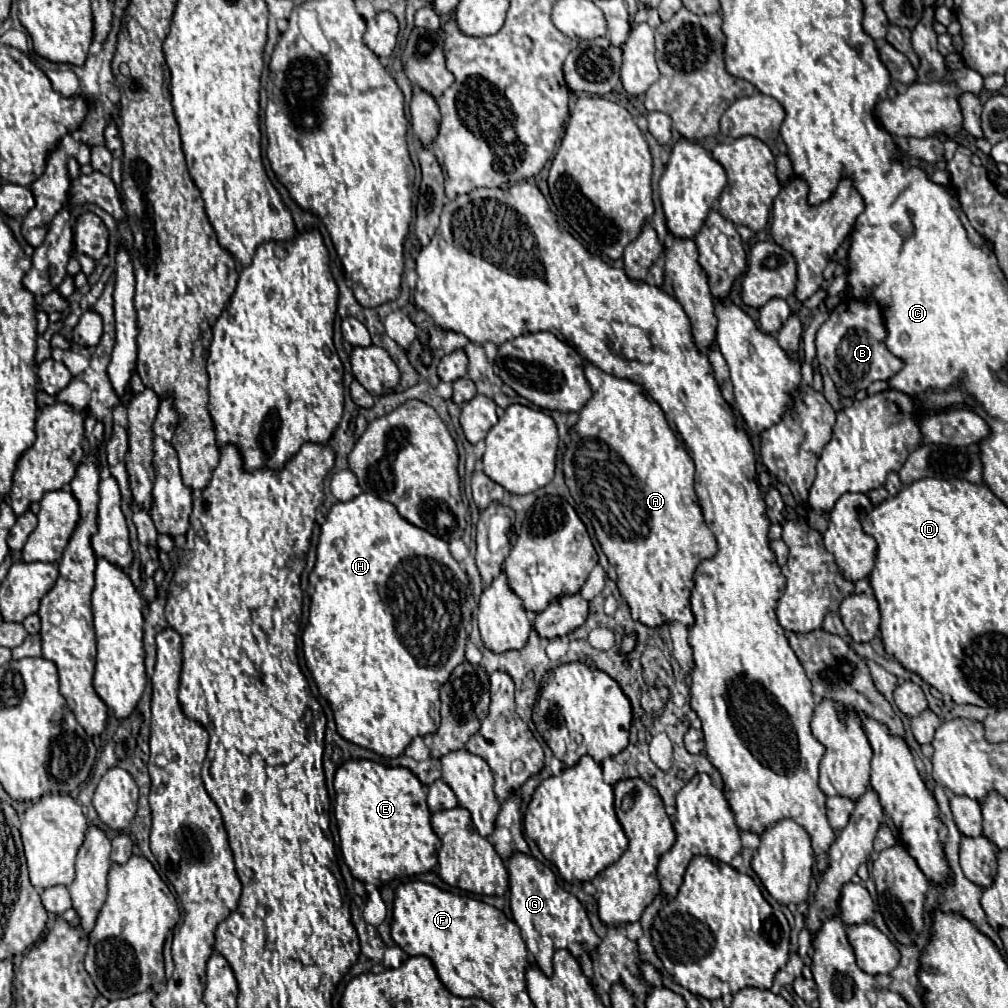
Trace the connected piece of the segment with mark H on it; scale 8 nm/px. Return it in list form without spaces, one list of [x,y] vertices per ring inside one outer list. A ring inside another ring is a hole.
[[[360,493],[352,501],[336,503],[328,513],[326,523],[322,525],[318,557],[316,557],[314,571],[310,573],[310,597],[312,597],[310,621],[302,631],[304,657],[312,677],[316,679],[319,694],[324,699],[328,699],[334,711],[338,733],[344,739],[360,747],[372,749],[384,757],[398,757],[400,753],[404,753],[404,749],[414,737],[418,735],[424,737],[426,733],[434,733],[440,721],[440,697],[438,697],[440,687],[448,681],[452,669],[464,661],[464,645],[466,645],[466,635],[468,635],[466,625],[470,623],[470,615],[474,607],[474,597],[468,585],[468,575],[460,567],[460,563],[450,555],[448,543],[426,533],[424,529],[418,529],[416,525],[410,525],[406,519],[398,517],[398,511],[394,509],[394,505],[370,493]]]

